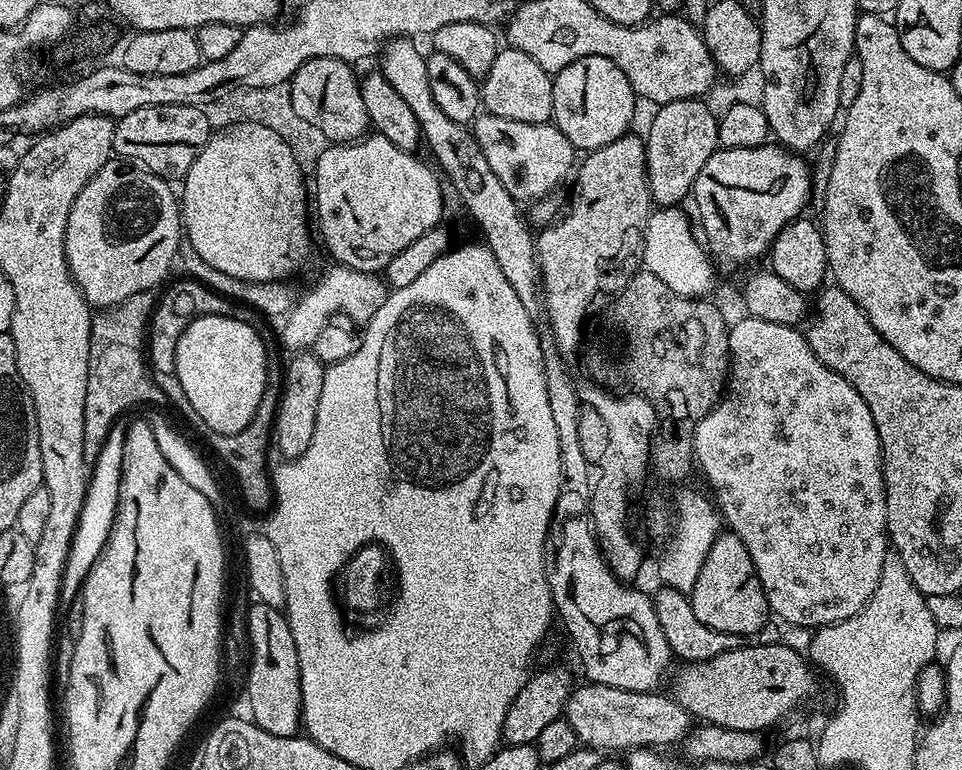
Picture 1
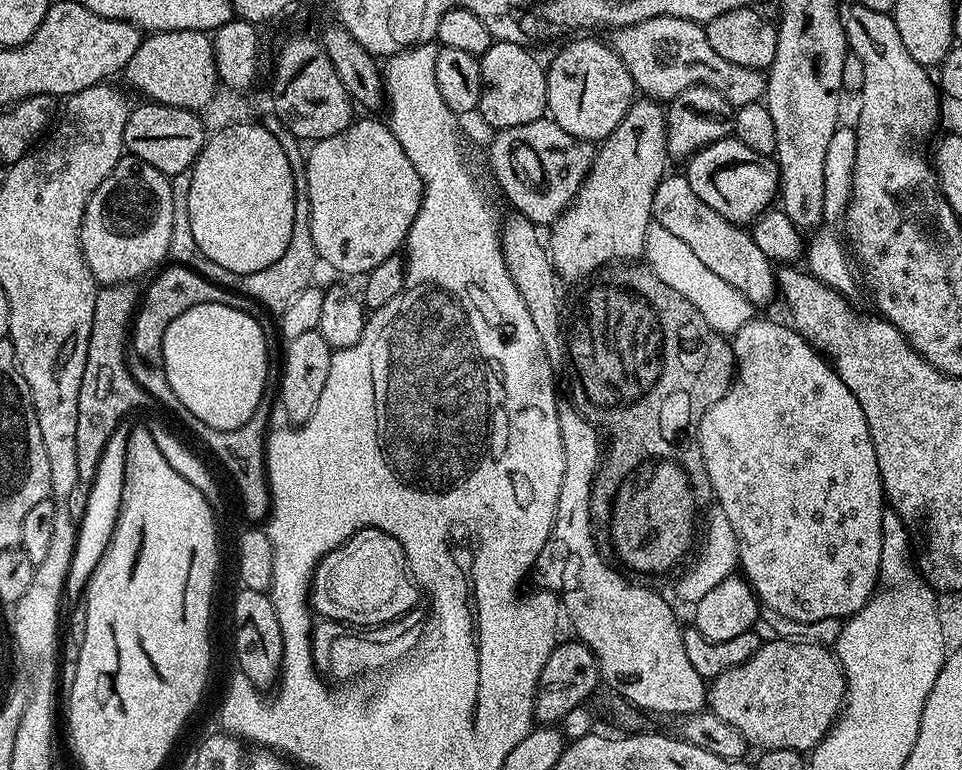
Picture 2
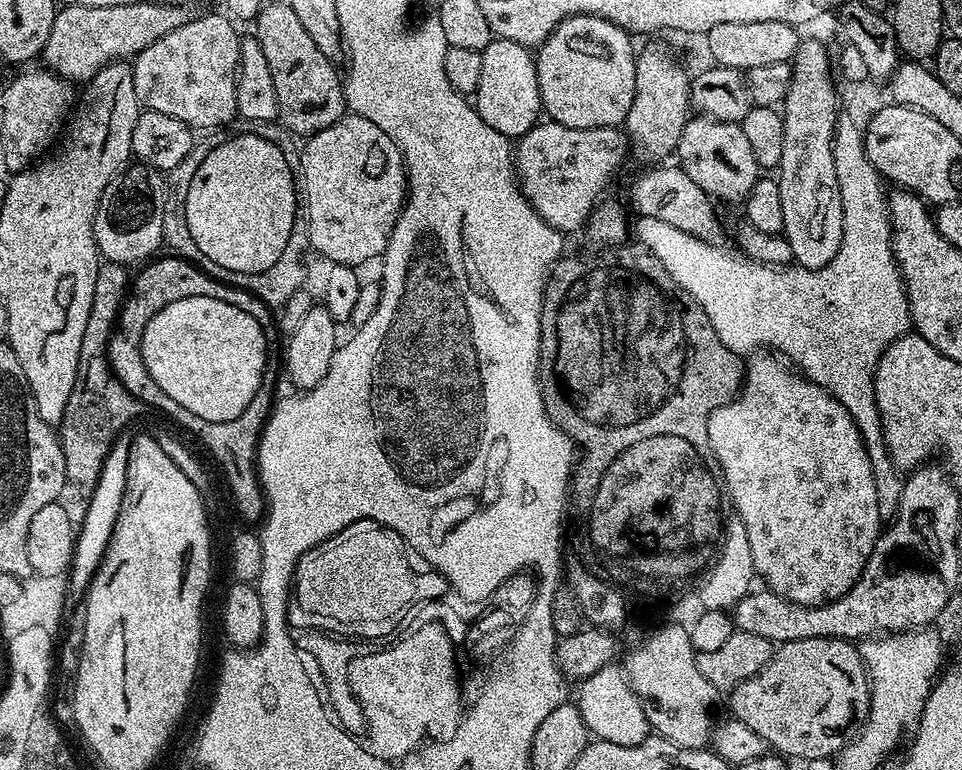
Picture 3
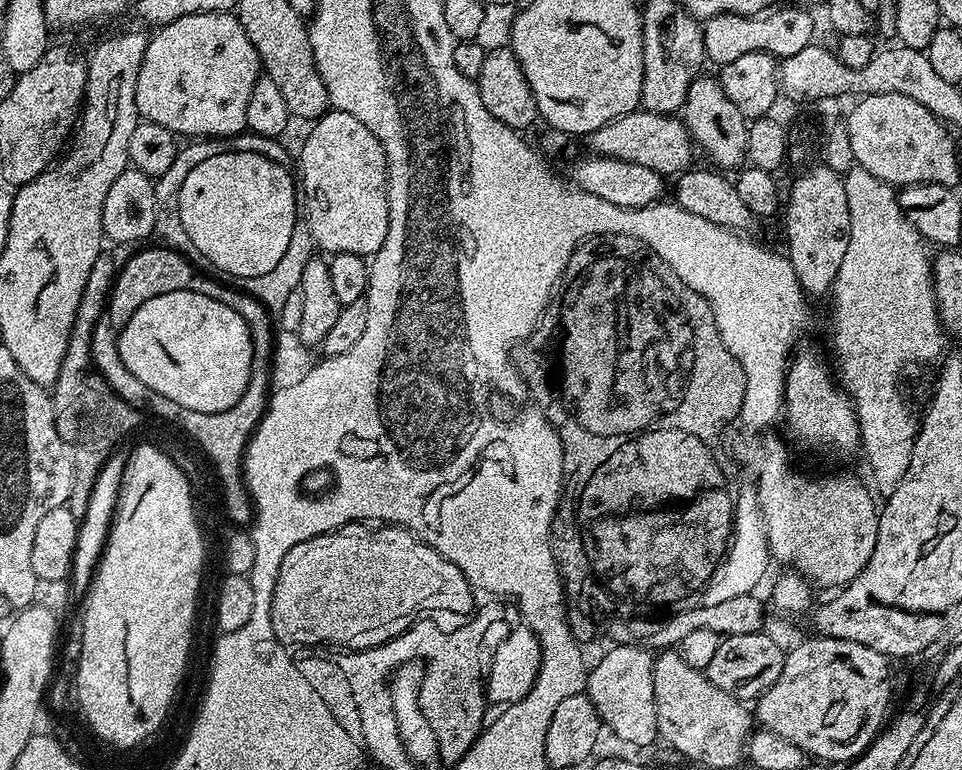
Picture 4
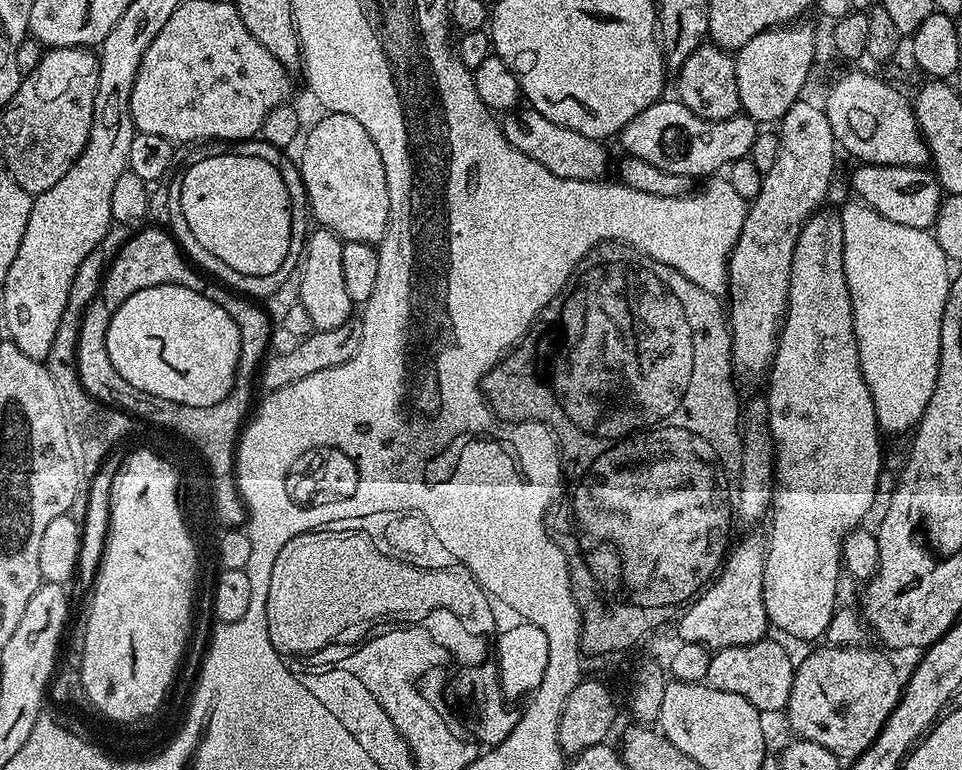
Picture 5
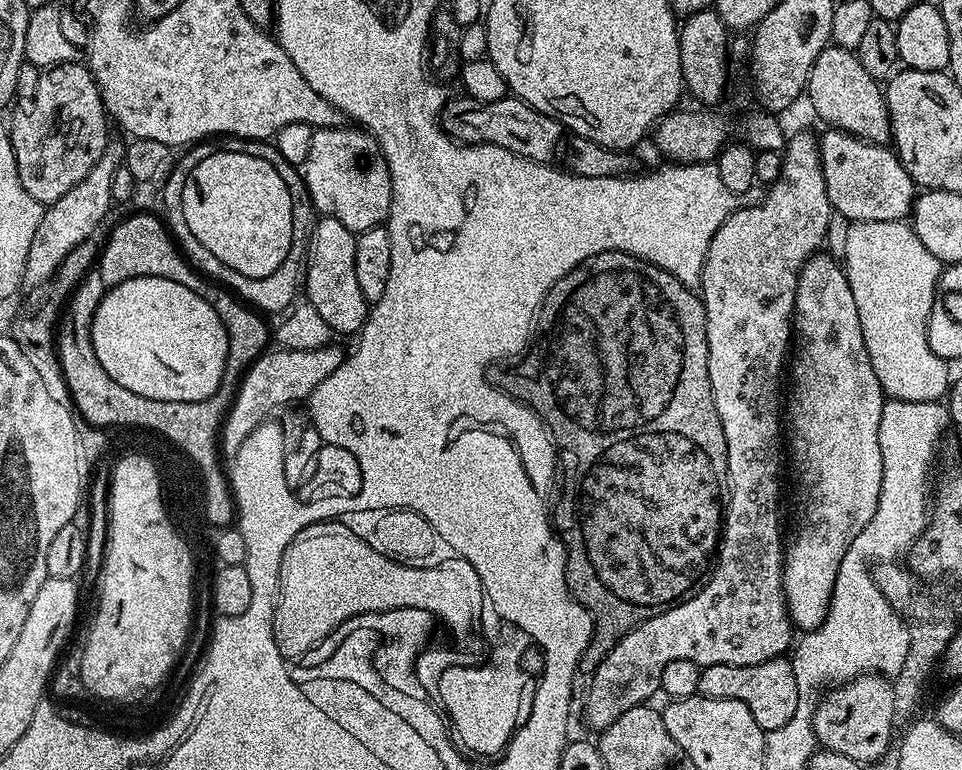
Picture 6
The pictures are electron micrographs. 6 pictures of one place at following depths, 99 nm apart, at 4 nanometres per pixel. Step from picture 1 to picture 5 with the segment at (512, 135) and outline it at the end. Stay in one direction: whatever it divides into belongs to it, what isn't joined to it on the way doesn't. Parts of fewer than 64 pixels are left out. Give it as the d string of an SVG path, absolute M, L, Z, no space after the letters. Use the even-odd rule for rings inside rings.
M679 98L668 99L654 101L618 133L618 141L627 155L650 162L650 166L658 166L658 170L666 170L666 174L712 178L751 153L758 125L749 116L741 114L729 120L707 120L698 118L698 114L691 112Z

